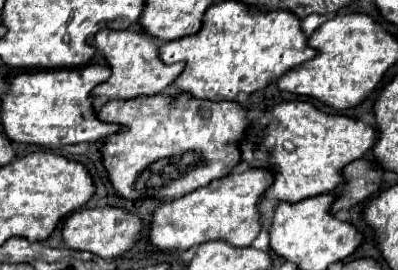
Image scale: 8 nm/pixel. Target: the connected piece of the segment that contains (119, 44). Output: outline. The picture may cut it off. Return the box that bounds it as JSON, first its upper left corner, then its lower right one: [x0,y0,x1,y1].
[90,29,182,99]

